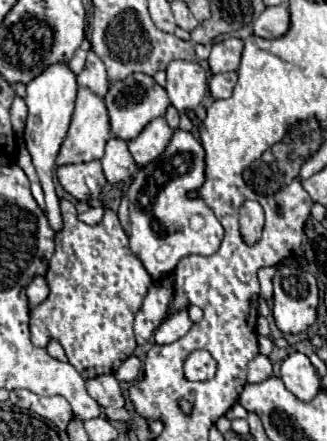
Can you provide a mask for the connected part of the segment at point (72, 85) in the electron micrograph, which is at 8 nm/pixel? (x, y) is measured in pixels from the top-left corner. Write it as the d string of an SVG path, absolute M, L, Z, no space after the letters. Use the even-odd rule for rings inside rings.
M54 64L52 68L46 68L36 80L32 80L26 86L26 106L28 106L28 120L26 120L26 146L32 156L32 164L36 168L36 174L40 178L44 196L46 196L46 216L48 222L54 230L60 230L62 216L60 216L60 206L58 206L58 196L54 192L54 182L52 182L52 172L54 172L54 160L56 154L66 138L68 126L70 126L70 116L74 110L74 100L76 100L76 76L70 72L68 64Z

